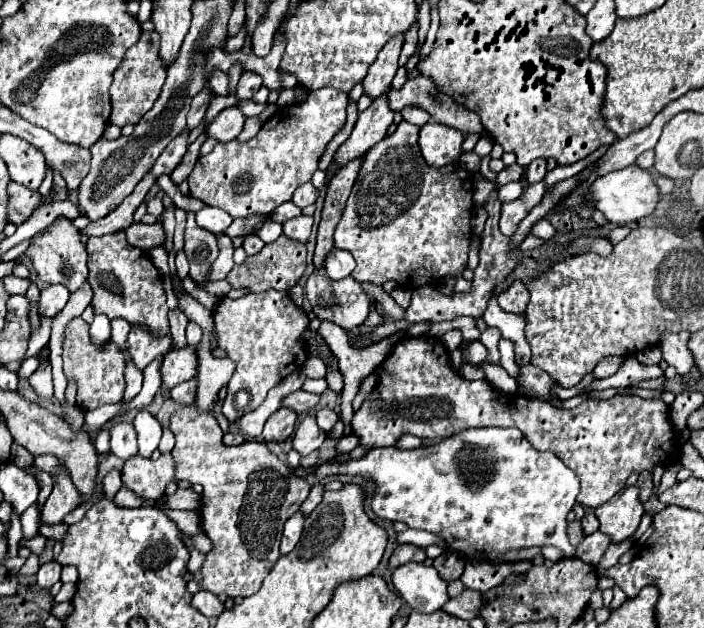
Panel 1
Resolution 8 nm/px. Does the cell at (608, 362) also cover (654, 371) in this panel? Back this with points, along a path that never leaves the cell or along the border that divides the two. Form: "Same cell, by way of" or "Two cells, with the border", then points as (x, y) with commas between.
Two cells, with the border (596, 378), (603, 380), (607, 377), (611, 377), (611, 375), (614, 375), (615, 373), (618, 373), (618, 370), (622, 365), (623, 359)

